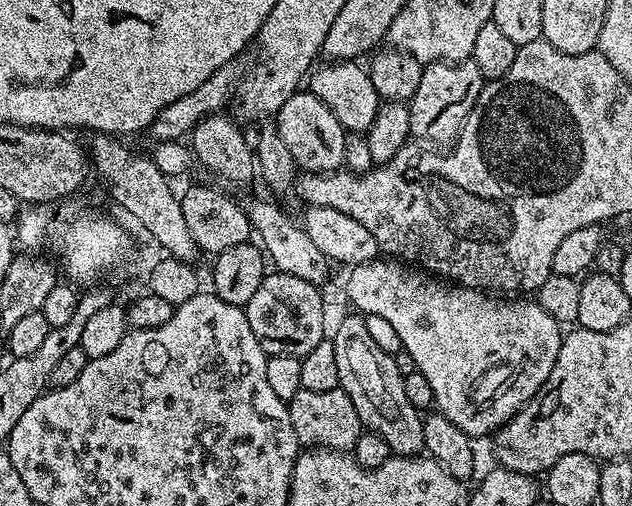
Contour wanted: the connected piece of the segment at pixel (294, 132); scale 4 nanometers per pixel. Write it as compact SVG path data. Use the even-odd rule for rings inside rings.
M298 89L287 101L283 101L283 109L279 109L275 116L275 126L279 137L283 137L283 145L287 145L293 162L302 172L311 175L324 175L331 171L342 170L345 161L345 141L347 132L343 125L307 89Z

